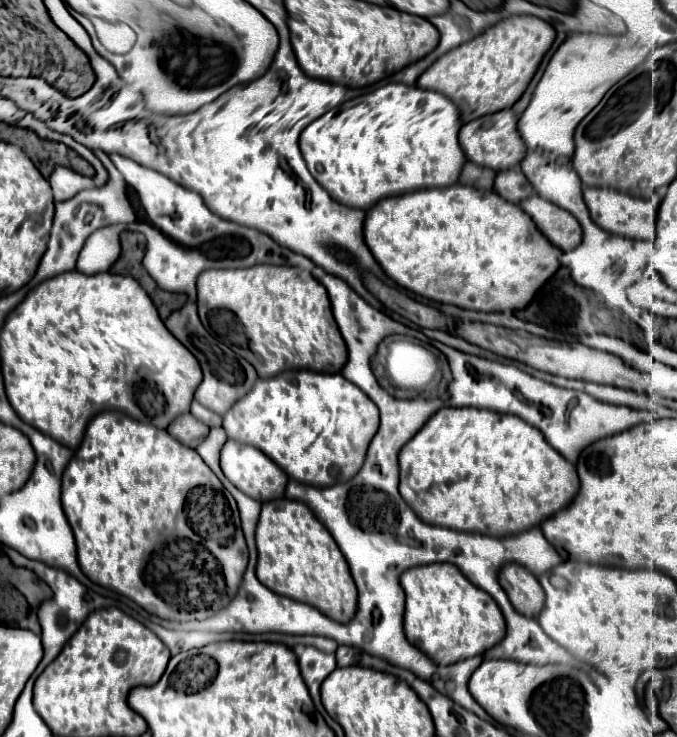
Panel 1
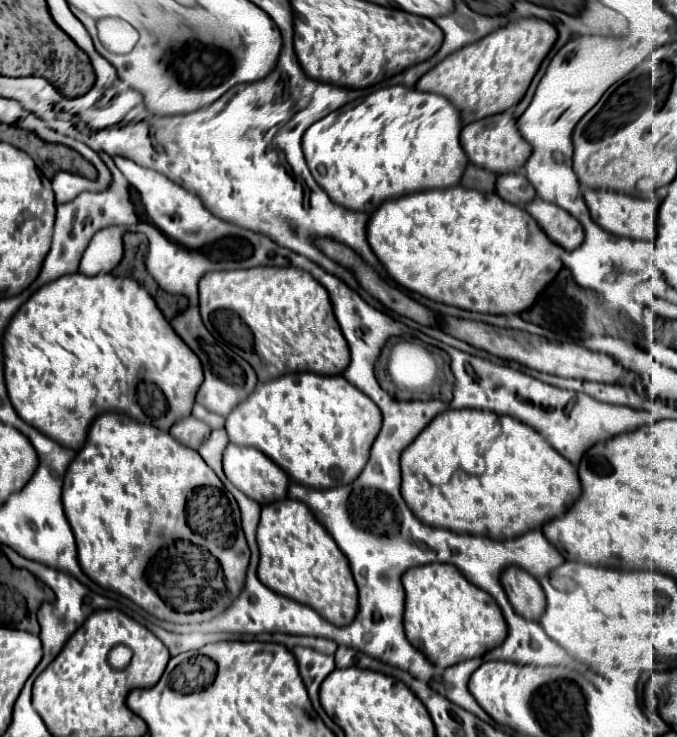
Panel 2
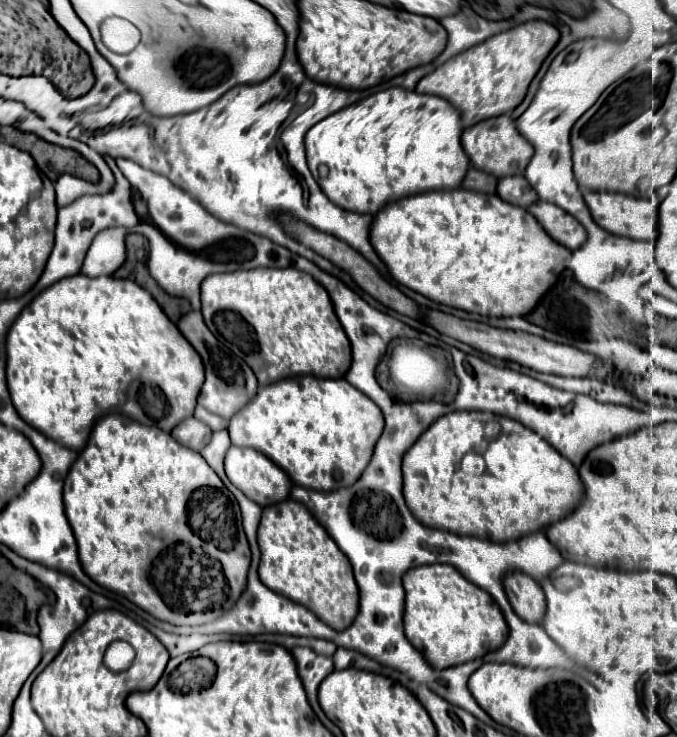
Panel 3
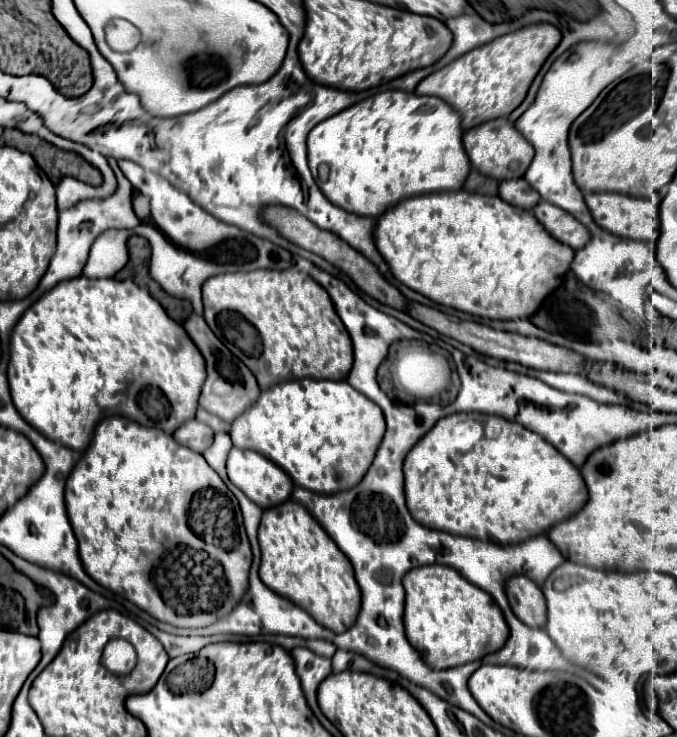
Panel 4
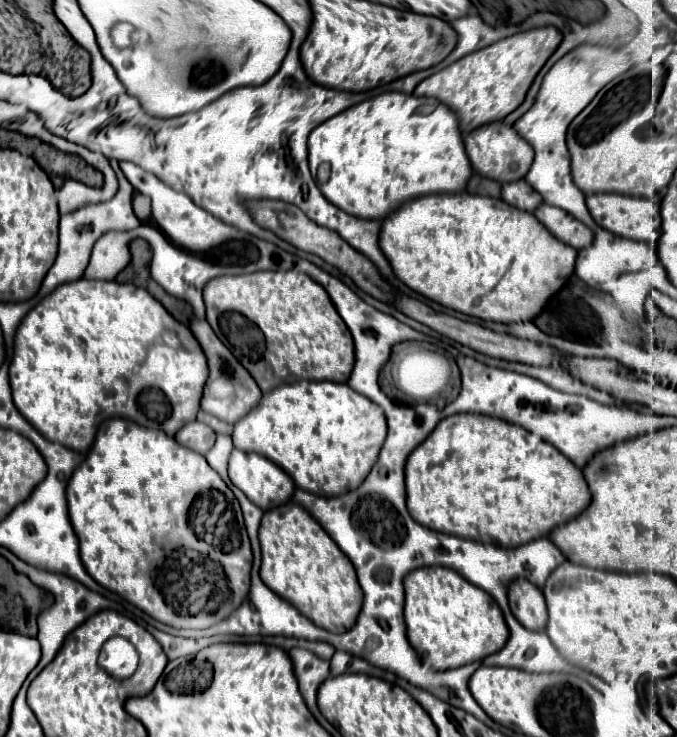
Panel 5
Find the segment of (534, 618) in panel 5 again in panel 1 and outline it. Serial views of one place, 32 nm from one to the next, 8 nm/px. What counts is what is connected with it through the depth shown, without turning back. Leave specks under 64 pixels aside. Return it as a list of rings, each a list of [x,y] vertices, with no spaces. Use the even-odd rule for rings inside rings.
[[[506,564],[500,570],[500,586],[508,594],[512,606],[528,618],[536,618],[544,608],[544,590],[534,574],[520,564]]]

